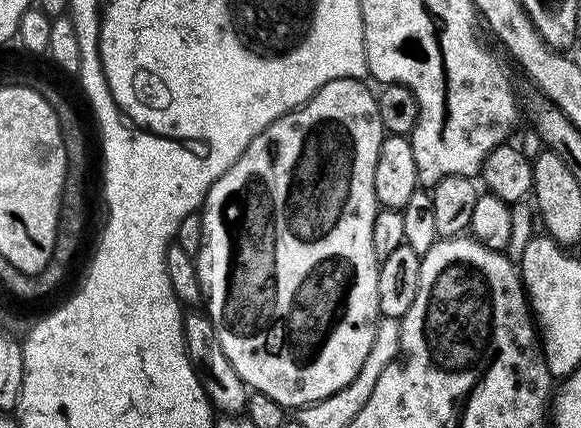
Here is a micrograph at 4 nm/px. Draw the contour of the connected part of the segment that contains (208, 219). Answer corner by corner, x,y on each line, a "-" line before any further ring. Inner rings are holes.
347,77
346,79
338,79
337,81
326,83
307,103
298,109
293,109
286,116
279,117
273,125
263,129
252,140
250,147
246,147
244,154
212,184
202,206
204,245
195,256
196,270
200,276
200,285
204,289
204,301
206,302
208,318
214,323
214,327
218,331
218,343
222,343
222,351
226,351
226,359
230,359
230,363
234,363
234,371
238,371
238,375
242,375
242,379
247,383
249,390
261,393
262,395
270,395
270,399
274,399
274,403
284,406
285,410
288,411
292,411
292,409
293,411
299,411
306,405
318,403
322,399
326,399
330,395
342,391
342,387
349,385
354,379
354,375
358,375
358,371
362,371
362,363
366,363
366,355
370,355
370,347
374,347
374,335
378,331
378,323
381,318
380,308
378,307
378,275
380,274
380,262
377,261
374,255
374,215
378,208
376,196
374,195
374,167
378,167
378,151
384,142
386,130
382,119
378,115
377,94
375,92
371,93
364,84
365,82
363,80
354,77

